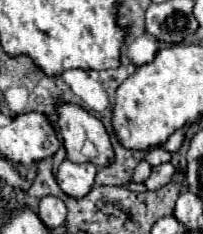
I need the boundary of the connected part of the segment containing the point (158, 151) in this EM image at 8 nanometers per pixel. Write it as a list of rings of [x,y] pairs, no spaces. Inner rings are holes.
[[[153,147],[153,149],[149,149],[147,151],[147,155],[145,155],[145,161],[153,167],[153,165],[159,165],[159,163],[165,163],[165,161],[169,161],[171,159],[171,153],[167,153],[167,151],[163,151],[161,147]]]

